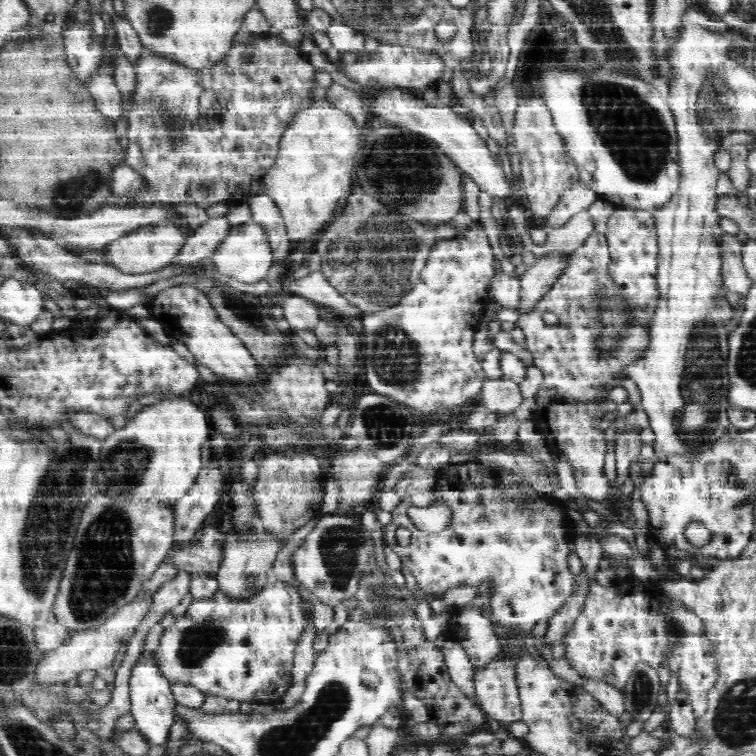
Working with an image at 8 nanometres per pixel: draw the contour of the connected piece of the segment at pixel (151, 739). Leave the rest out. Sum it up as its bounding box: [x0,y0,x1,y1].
[129,653,177,746]

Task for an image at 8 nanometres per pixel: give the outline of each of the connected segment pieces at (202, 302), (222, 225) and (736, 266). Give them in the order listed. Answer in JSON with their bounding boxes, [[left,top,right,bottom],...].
[[149,285,260,384],[171,215,232,269],[722,234,752,296]]

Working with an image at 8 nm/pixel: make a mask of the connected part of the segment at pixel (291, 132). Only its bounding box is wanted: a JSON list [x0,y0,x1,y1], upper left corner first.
[262,99,370,244]

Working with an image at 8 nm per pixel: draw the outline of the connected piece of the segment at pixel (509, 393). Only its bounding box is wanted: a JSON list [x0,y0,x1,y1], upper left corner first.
[478,379,522,414]

